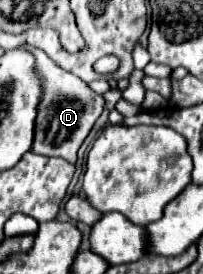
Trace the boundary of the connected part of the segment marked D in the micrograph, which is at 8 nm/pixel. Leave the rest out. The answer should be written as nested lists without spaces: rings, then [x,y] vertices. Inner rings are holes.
[[[28,48],[28,50],[36,56],[36,72],[40,72],[40,76],[44,76],[44,96],[40,96],[32,152],[44,154],[44,156],[60,156],[74,164],[78,148],[82,146],[84,138],[88,136],[94,122],[98,120],[98,116],[104,110],[104,98],[100,94],[96,94],[78,76],[56,66],[40,50],[36,50],[36,48],[34,50]]]

